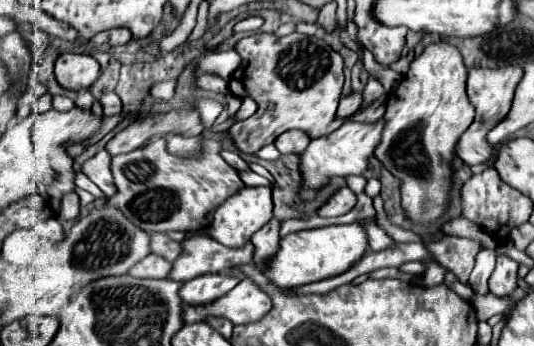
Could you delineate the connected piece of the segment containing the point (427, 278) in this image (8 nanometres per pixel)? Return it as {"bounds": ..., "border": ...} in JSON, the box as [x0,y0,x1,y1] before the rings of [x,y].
{"bounds":[421,262,447,286],"border":[[[429,262],[425,266],[427,266],[427,272],[423,274],[421,286],[437,286],[437,284],[441,284],[447,270],[441,264],[435,264],[435,262]]]}

